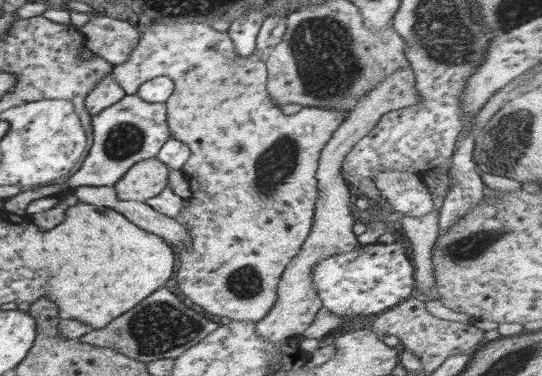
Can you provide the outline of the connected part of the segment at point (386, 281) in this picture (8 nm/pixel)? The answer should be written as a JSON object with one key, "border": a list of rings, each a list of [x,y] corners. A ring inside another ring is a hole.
{"border":[[[402,242],[372,243],[352,251],[340,252],[314,265],[312,280],[324,308],[338,316],[380,315],[416,292],[415,268]]]}

